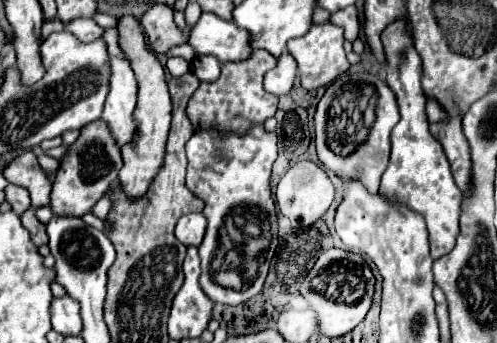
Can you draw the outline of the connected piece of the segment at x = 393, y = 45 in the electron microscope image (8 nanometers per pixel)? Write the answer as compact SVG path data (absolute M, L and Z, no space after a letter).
M403 22L387 26L381 34L385 56L387 56L387 84L397 96L401 110L401 120L391 134L391 160L383 172L379 194L399 206L405 206L425 218L431 242L431 258L441 258L451 252L455 238L459 234L459 214L461 214L461 190L455 186L451 166L443 148L429 132L429 122L425 114L425 92L421 88L421 58L411 44L411 38L403 30Z

